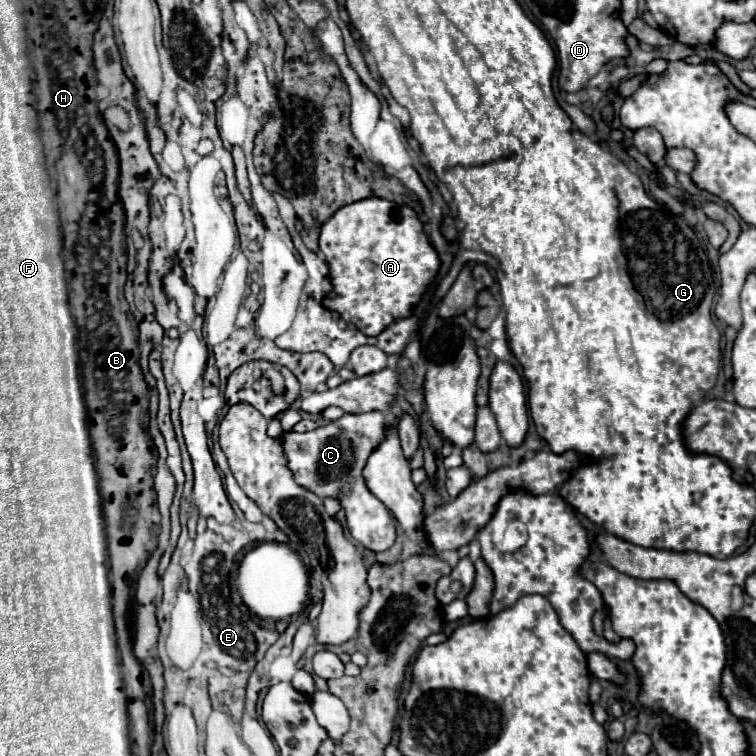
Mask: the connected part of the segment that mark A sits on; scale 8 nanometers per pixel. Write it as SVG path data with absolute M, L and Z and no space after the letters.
M376 196L342 206L330 220L326 220L320 232L320 250L326 256L334 286L324 298L324 306L338 312L366 336L378 336L394 320L408 318L440 270L438 252L430 244L418 214L410 206Z

